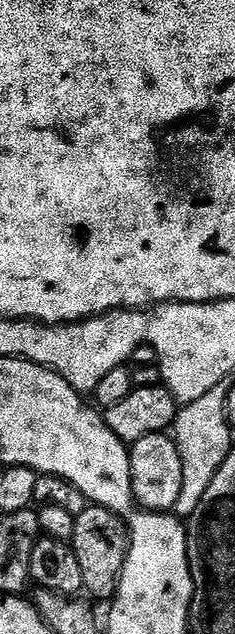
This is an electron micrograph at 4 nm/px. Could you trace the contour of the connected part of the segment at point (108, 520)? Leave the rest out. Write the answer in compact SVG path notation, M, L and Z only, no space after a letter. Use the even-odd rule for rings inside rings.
M87 506L84 514L74 518L72 547L76 559L80 561L83 589L87 593L90 591L98 600L113 601L118 593L118 583L126 565L126 556L130 553L127 521L106 508Z

